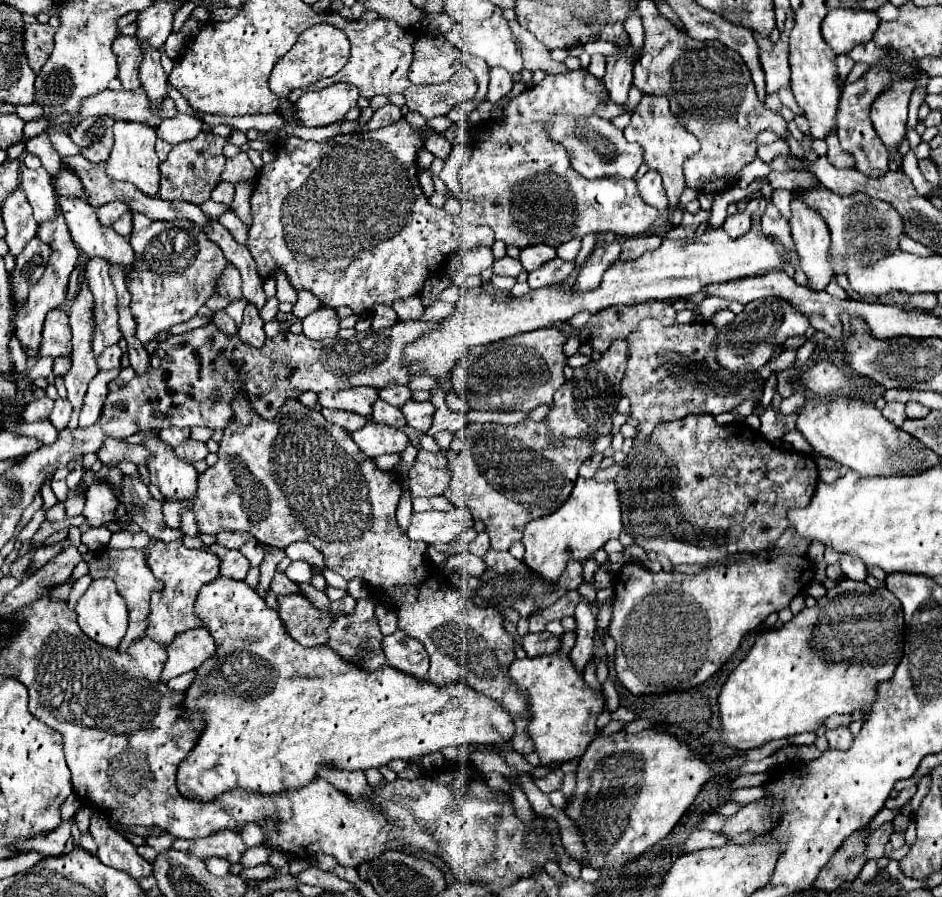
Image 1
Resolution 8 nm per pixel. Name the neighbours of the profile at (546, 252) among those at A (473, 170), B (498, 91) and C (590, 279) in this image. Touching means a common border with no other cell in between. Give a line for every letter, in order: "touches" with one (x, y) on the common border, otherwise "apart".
A: touches (538, 244)
B: apart
C: apart

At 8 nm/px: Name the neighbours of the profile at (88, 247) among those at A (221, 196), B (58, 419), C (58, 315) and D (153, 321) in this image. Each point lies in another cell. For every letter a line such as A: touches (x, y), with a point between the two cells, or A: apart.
A: apart
B: apart
C: apart
D: touches (135, 257)

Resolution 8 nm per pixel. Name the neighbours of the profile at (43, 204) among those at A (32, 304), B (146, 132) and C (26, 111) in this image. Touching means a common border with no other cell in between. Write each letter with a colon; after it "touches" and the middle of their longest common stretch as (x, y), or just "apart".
A: touches (53, 215)
B: apart
C: apart

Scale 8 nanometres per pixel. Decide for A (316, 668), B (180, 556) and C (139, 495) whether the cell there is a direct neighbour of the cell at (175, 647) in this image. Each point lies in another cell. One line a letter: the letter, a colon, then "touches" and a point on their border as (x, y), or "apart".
A: touches (214, 645)
B: touches (181, 633)
C: apart

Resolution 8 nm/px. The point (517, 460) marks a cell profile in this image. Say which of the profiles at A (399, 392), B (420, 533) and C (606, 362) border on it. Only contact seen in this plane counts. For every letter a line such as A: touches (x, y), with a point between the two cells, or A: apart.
A: apart
B: touches (470, 513)
C: touches (567, 436)

